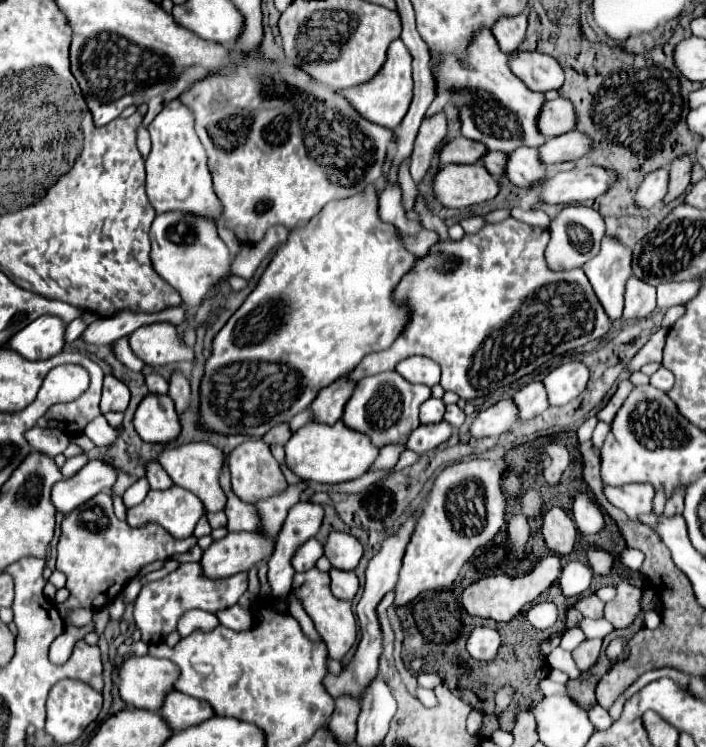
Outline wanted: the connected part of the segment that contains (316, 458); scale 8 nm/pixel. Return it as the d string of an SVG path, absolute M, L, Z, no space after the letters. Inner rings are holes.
M341 420L335 422L333 426L309 422L303 428L299 428L285 444L285 464L301 480L321 482L321 484L339 484L363 476L377 458L377 454L379 450L371 444L371 440L365 434L347 428Z

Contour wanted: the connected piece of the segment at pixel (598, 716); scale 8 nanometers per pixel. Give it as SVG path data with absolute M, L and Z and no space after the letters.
M601 706L591 708L591 710L589 710L589 718L591 718L591 722L595 724L597 730L607 730L607 728L611 728L611 724L613 724L613 718L611 718L609 712L607 712L605 708L601 708Z

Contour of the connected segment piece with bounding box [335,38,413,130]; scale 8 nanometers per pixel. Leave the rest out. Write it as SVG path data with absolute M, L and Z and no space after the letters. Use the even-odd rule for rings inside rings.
M397 38L389 46L387 62L369 82L347 88L347 90L335 90L335 92L343 94L343 98L347 98L347 102L351 102L351 106L355 106L355 110L359 110L359 114L363 114L369 122L375 122L379 126L387 126L389 130L395 130L399 126L399 122L403 120L403 116L407 114L411 98L413 98L411 60L413 58L411 58L407 46L403 44L401 38Z

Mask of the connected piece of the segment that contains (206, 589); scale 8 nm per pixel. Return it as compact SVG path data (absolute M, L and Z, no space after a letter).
M199 562L181 564L175 572L167 574L161 580L147 582L141 588L135 600L135 610L133 610L135 626L141 630L145 644L161 644L171 632L177 630L177 622L185 612L197 610L197 608L207 612L229 608L237 604L237 600L245 594L245 590L247 590L247 572L239 572L223 580L213 580L213 578L207 578L205 574L199 574Z

